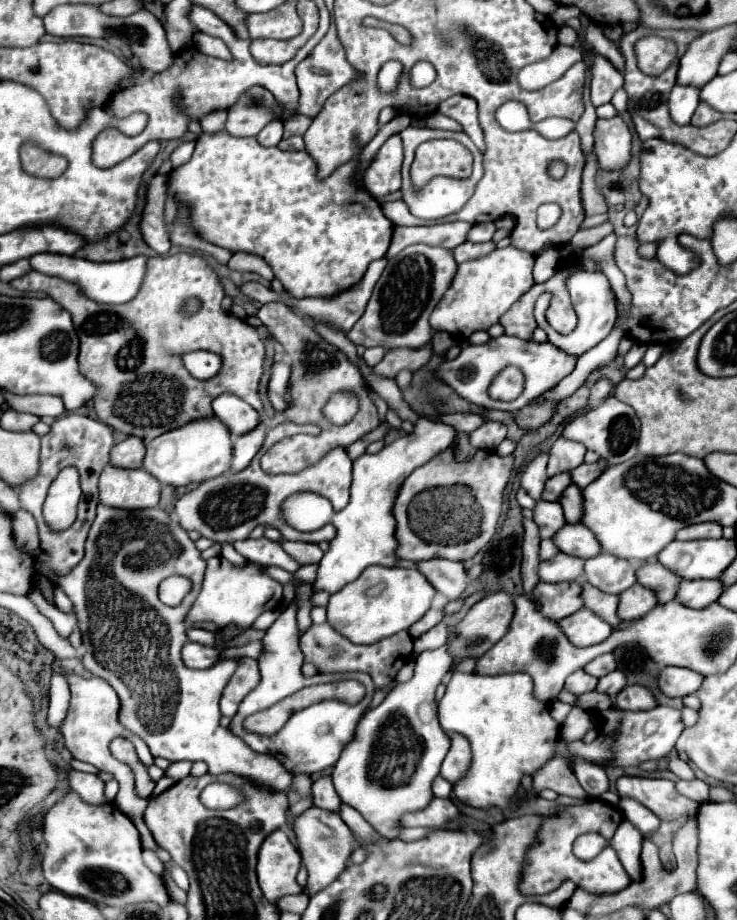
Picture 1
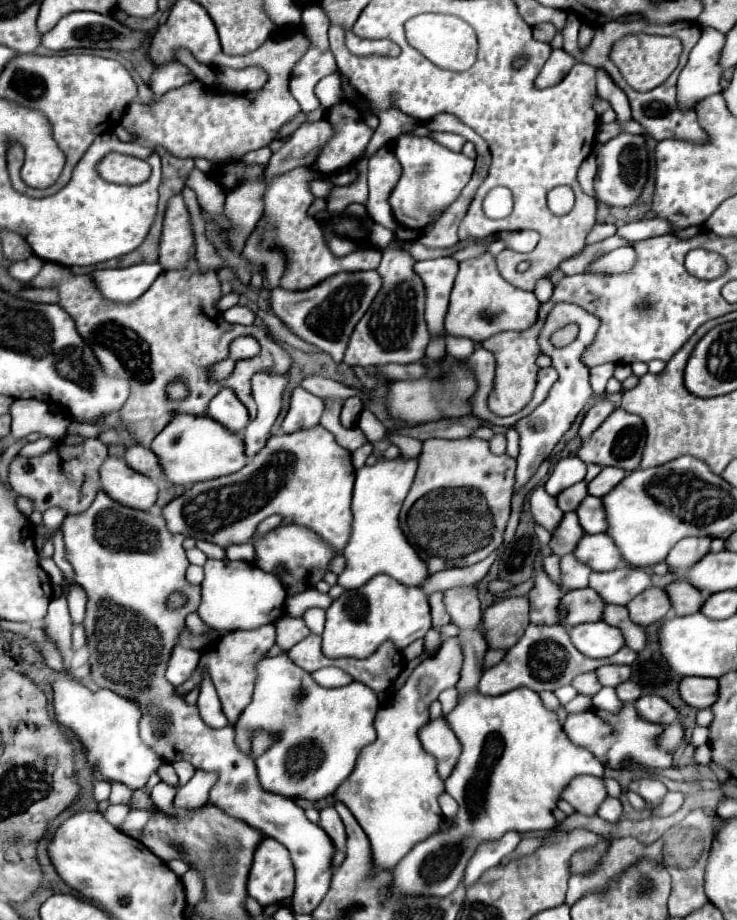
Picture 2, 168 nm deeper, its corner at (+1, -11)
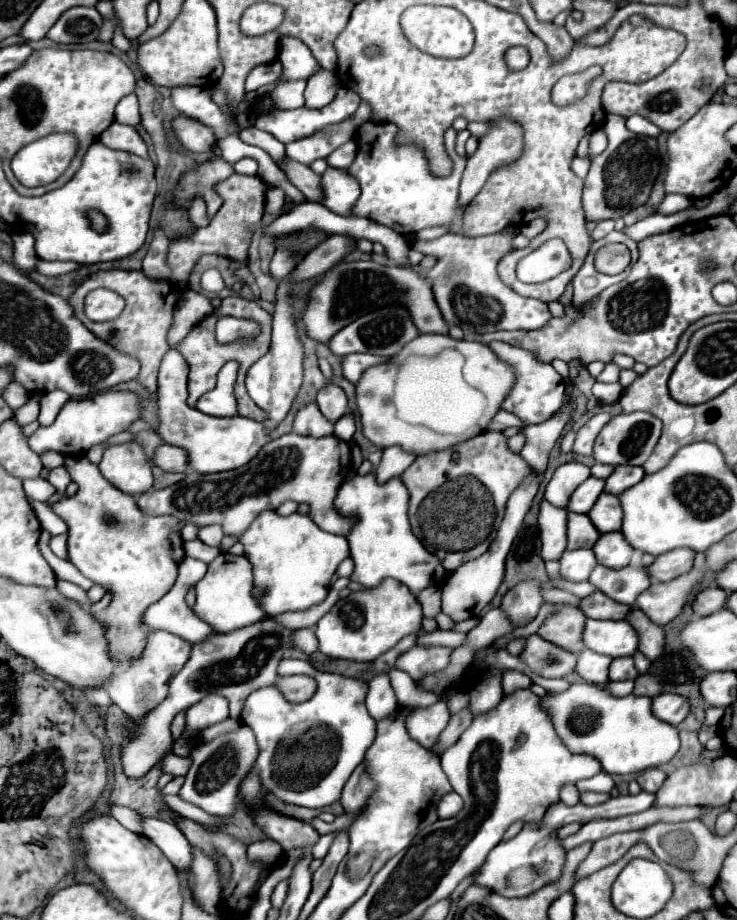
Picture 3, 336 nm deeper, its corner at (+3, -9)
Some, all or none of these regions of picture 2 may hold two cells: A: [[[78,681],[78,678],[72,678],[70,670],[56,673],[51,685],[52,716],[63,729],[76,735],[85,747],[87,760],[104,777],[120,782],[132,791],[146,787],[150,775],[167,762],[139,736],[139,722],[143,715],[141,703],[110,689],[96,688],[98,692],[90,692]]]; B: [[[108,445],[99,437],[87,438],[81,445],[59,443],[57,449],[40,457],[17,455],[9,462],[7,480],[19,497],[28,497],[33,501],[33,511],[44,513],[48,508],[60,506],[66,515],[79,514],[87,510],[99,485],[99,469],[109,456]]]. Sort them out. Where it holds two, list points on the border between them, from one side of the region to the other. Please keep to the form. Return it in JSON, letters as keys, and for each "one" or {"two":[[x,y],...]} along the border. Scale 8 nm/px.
{"A":"one","B":"one"}

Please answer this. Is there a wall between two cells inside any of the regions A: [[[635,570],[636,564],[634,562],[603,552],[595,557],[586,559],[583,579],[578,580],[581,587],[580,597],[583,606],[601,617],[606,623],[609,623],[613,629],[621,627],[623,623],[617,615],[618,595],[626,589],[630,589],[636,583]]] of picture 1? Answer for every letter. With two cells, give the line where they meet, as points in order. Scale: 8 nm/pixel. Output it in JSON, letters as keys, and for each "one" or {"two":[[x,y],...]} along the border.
{"A":{"two":[[582,579],[587,580],[605,592],[617,596]]}}

